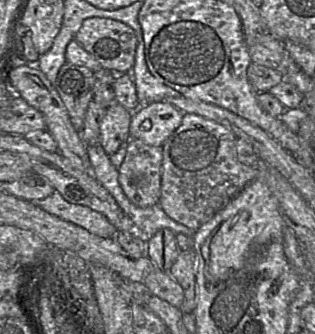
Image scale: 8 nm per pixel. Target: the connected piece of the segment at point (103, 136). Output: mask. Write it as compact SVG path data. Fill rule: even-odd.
M119 103L111 104L100 124L99 145L110 157L129 140L132 113Z

